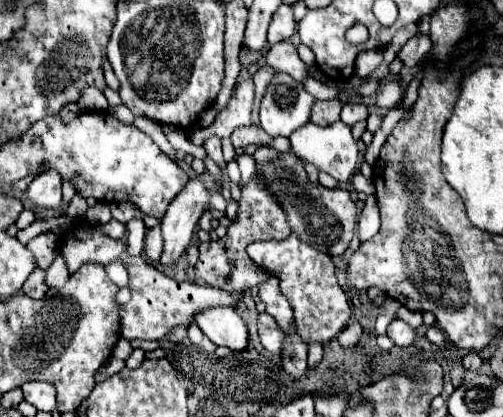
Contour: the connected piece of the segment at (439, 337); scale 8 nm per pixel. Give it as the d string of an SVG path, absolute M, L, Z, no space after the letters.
M430 327L426 332L426 337L429 341L437 346L443 346L447 348L451 346L448 344L445 334L437 327Z

